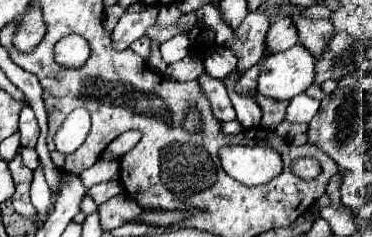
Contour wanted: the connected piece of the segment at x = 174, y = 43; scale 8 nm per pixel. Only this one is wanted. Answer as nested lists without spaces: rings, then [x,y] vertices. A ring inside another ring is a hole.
[[[175,35],[167,43],[163,43],[159,49],[161,49],[161,57],[167,65],[177,63],[189,55],[189,37],[187,35]]]

